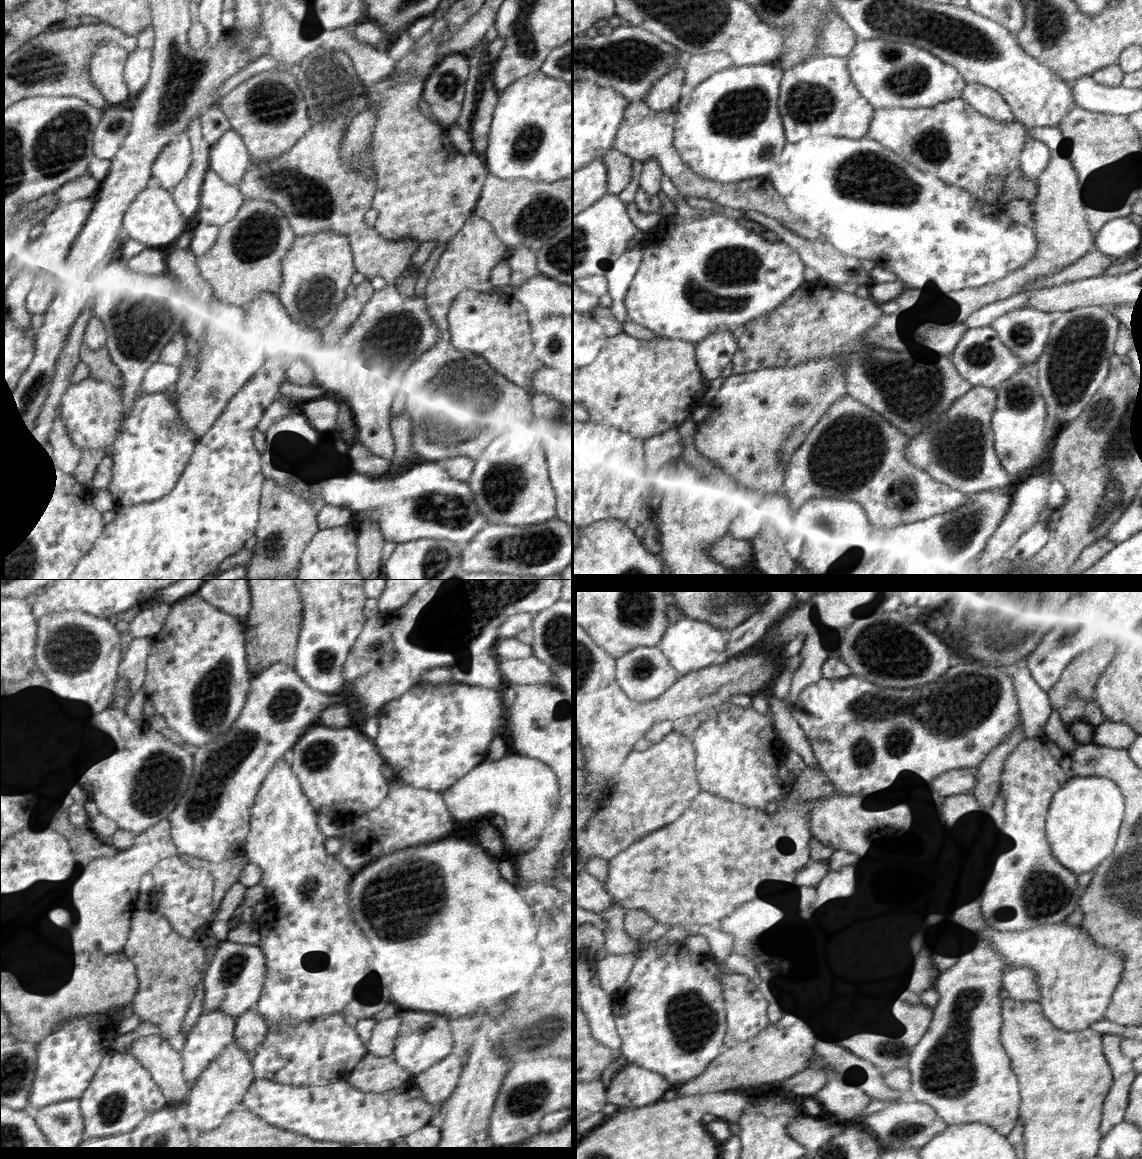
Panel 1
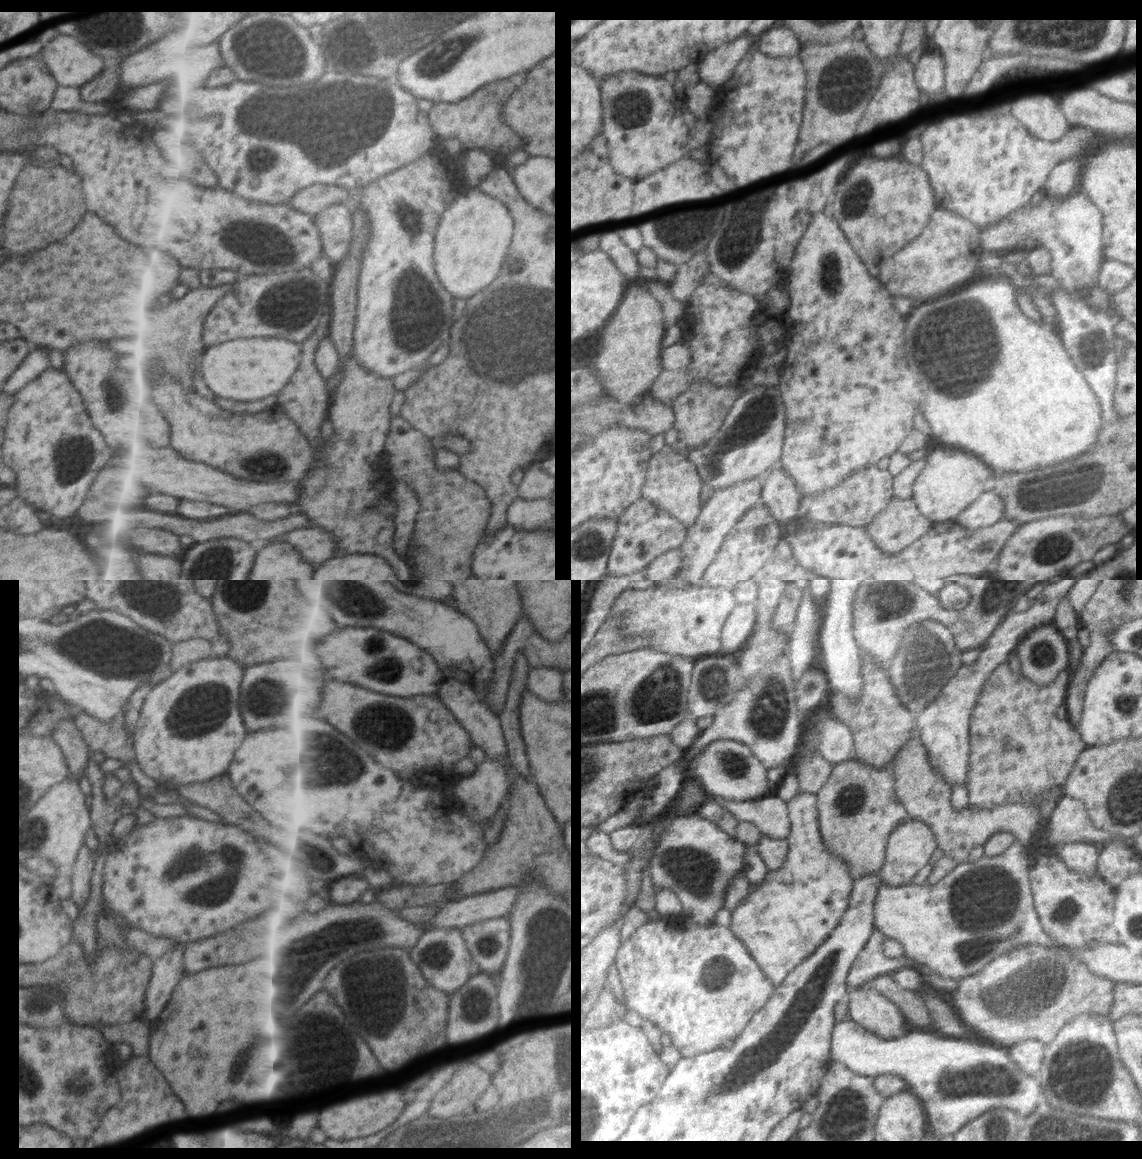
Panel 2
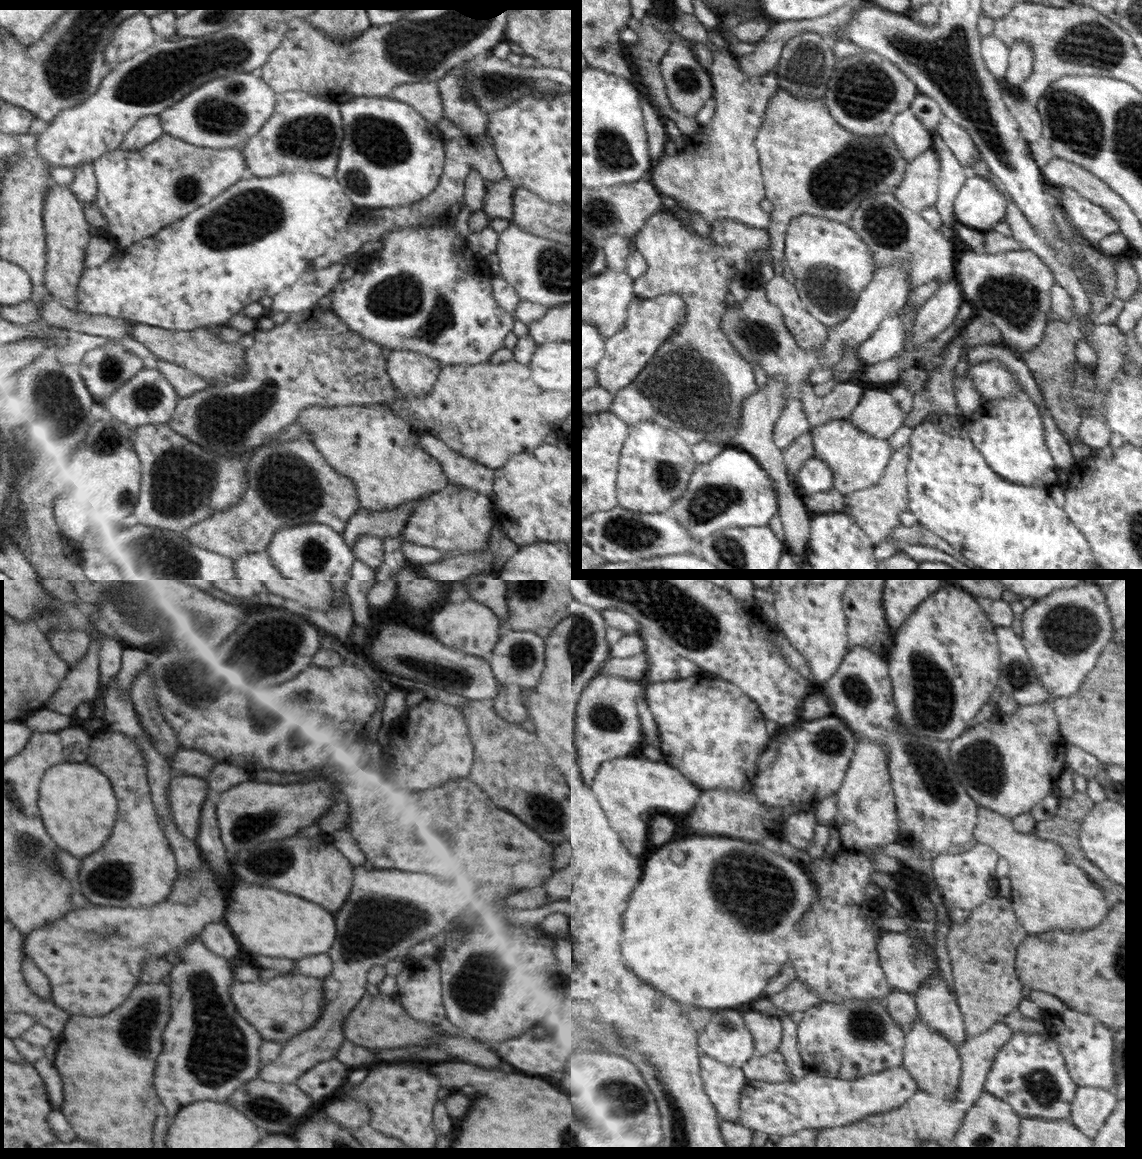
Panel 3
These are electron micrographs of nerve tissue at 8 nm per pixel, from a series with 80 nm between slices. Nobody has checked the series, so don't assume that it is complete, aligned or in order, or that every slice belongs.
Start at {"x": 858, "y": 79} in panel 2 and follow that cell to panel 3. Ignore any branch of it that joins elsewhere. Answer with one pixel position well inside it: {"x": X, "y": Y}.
{"x": 861, "y": 603}

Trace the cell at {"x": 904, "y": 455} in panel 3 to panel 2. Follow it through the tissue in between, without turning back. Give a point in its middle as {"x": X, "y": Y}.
{"x": 848, "y": 1105}

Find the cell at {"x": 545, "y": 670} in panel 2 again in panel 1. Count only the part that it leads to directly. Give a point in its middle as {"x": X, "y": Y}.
{"x": 1087, "y": 95}

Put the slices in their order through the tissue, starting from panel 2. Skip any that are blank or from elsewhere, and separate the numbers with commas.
2, 1, 3

